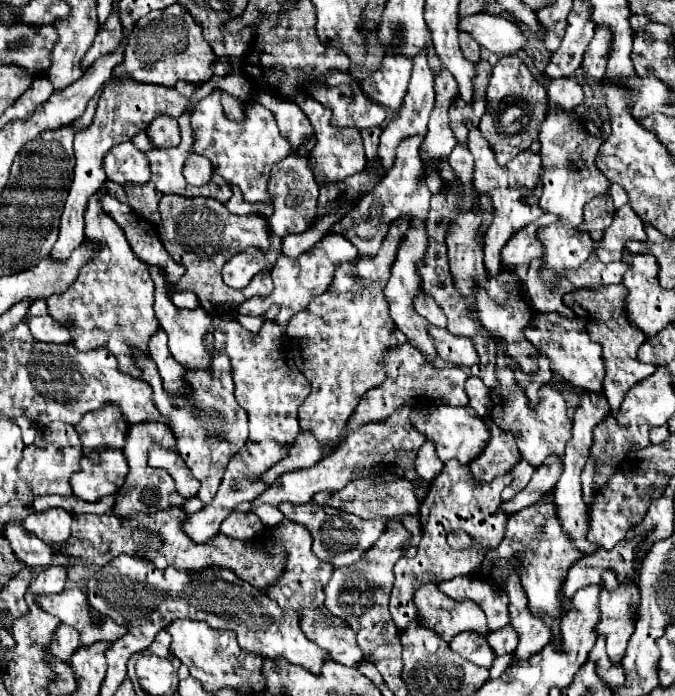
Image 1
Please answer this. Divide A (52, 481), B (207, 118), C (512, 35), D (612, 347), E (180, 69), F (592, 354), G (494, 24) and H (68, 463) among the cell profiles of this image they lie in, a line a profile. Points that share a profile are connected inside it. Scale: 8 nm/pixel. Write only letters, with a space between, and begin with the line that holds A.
A H
B
C G
D
E
F

